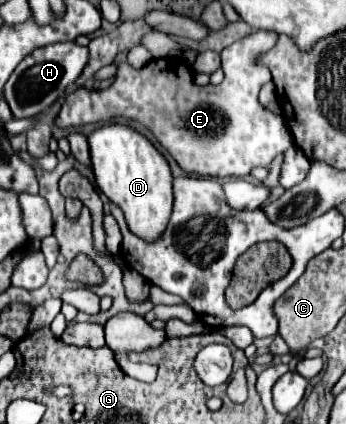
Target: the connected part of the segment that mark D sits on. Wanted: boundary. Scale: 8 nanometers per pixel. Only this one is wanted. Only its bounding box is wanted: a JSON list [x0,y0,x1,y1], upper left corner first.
[89,123,173,241]

